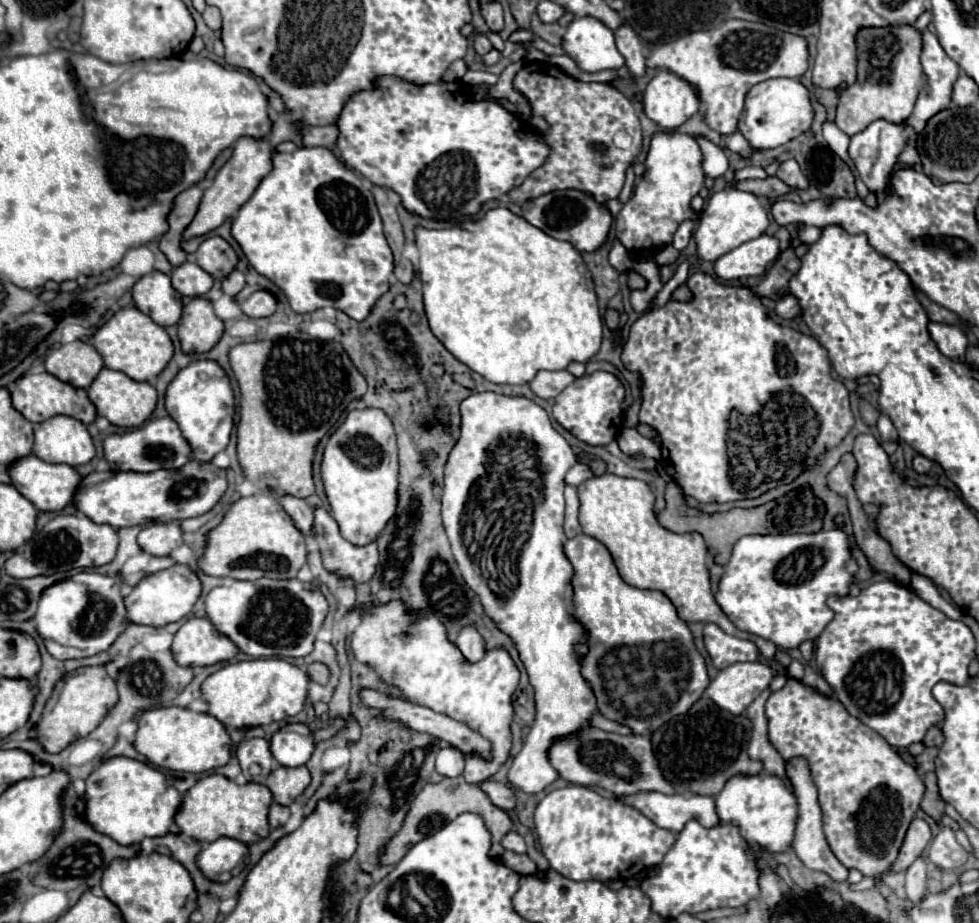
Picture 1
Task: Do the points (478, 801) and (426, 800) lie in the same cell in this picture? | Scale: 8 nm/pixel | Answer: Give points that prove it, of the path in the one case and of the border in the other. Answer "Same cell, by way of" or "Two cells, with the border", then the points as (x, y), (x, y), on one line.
Same cell, by way of (452, 799)

